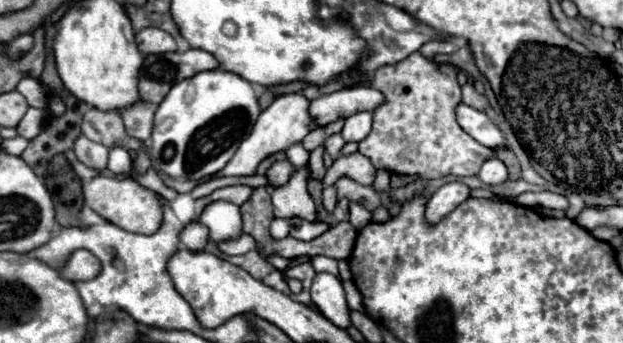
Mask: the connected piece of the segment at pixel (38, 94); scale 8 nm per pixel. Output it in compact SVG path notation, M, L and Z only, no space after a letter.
M25 77L25 79L17 85L17 91L27 99L29 107L37 107L37 103L45 103L45 89L43 89L43 85L41 85L39 79Z

